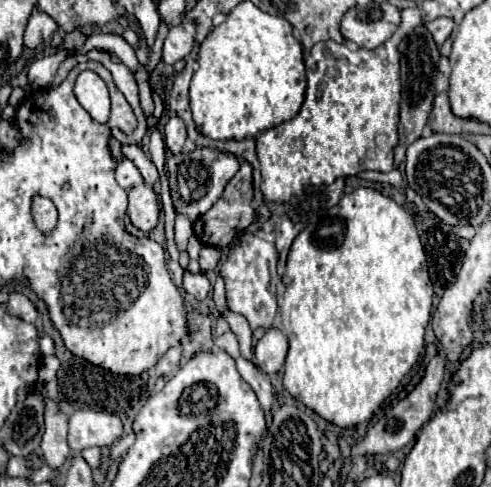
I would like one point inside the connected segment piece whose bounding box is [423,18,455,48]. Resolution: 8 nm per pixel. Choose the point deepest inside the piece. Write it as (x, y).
(441, 28)

